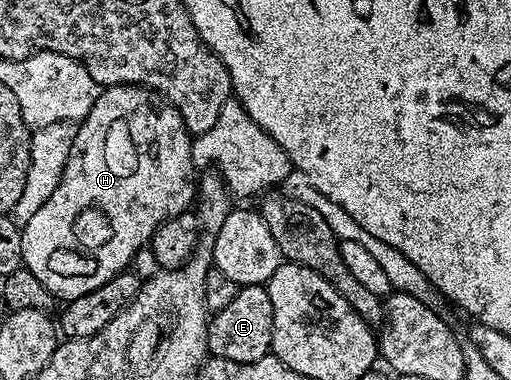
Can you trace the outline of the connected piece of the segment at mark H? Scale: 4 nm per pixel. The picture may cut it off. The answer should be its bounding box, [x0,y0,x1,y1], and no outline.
[22,84,197,300]

